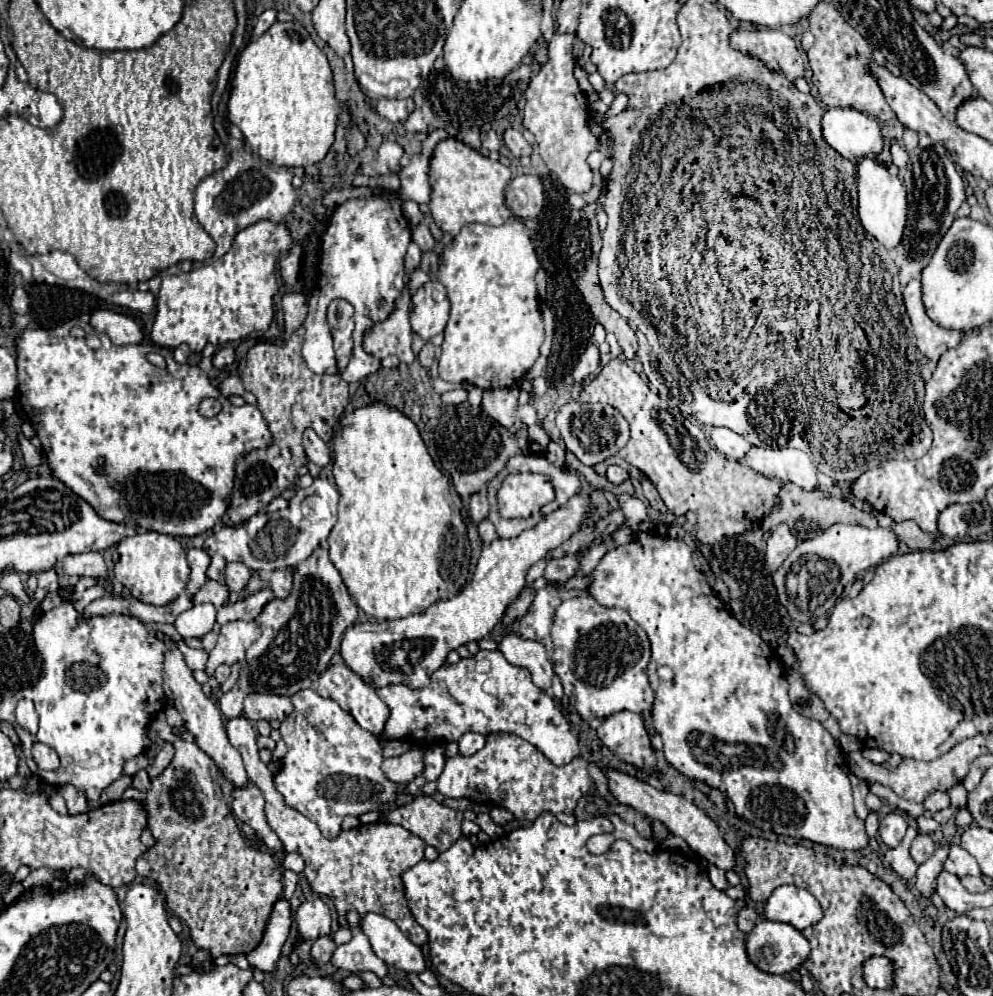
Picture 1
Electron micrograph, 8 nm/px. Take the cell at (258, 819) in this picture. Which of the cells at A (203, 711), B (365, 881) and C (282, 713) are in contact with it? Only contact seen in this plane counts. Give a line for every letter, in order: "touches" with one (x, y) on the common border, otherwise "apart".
A: touches (242, 787)
B: touches (265, 816)
C: apart

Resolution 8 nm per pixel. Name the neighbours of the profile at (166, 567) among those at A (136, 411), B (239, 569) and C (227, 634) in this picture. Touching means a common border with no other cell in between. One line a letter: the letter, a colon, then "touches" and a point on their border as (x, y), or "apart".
A: touches (159, 532)
B: apart
C: apart

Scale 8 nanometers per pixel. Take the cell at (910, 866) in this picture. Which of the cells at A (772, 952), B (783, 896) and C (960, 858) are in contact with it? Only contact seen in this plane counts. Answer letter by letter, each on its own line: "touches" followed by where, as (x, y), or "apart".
A: apart
B: apart
C: apart

